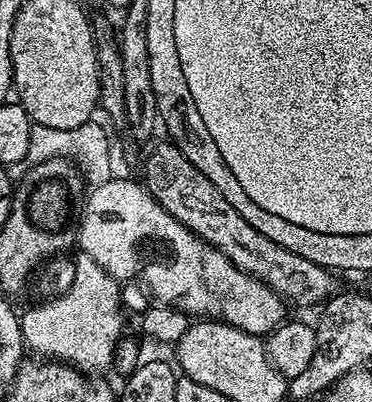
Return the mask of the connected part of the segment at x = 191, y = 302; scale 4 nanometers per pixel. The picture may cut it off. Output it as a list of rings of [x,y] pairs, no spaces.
[[[114,176],[90,193],[76,238],[82,252],[100,264],[108,276],[122,284],[138,277],[150,289],[155,303],[202,320],[221,320],[249,334],[265,336],[282,325],[288,306],[280,295],[259,278],[236,268],[228,256],[180,224],[141,181]]]

